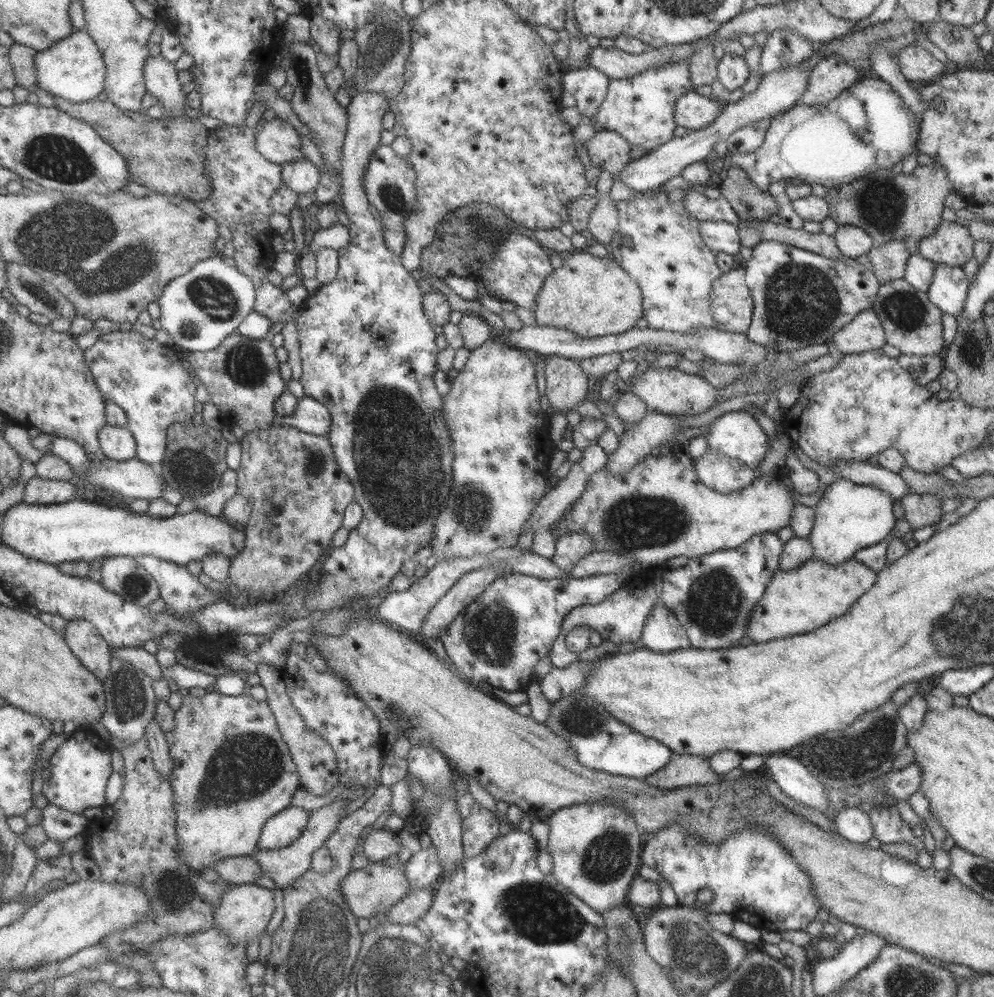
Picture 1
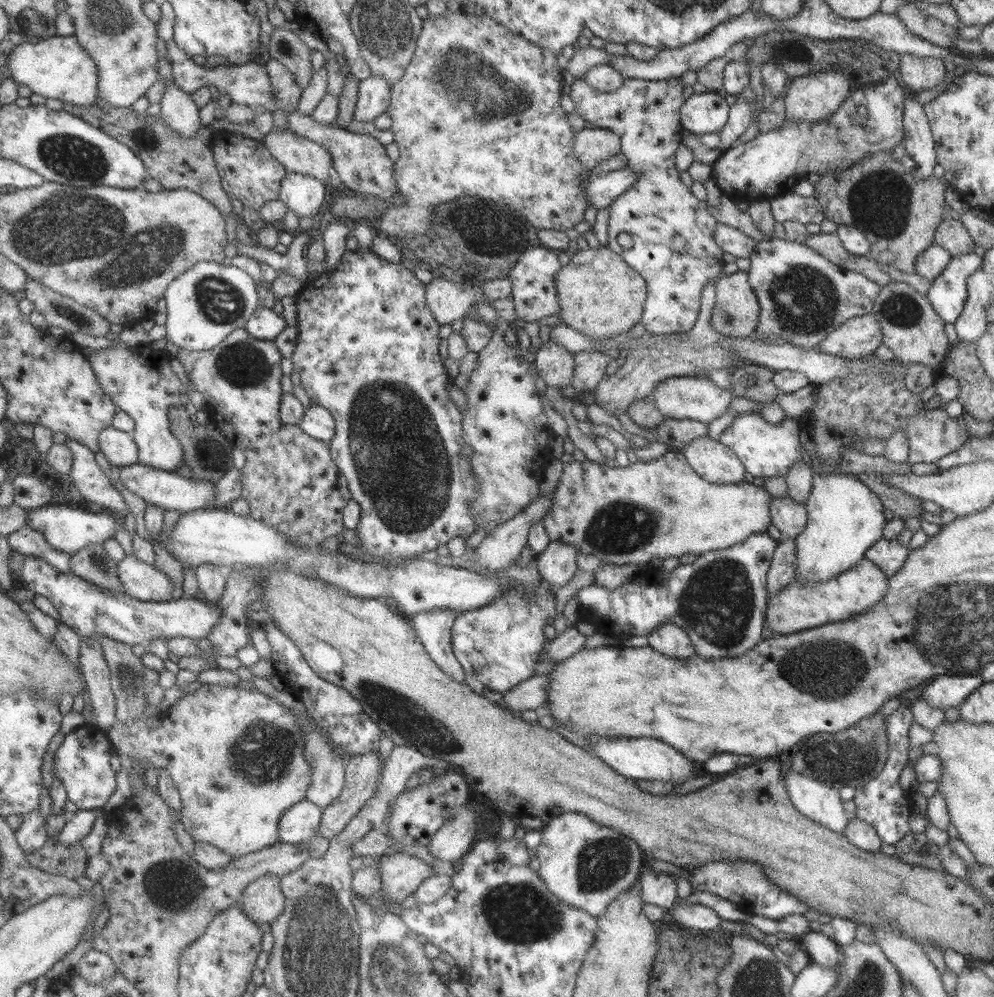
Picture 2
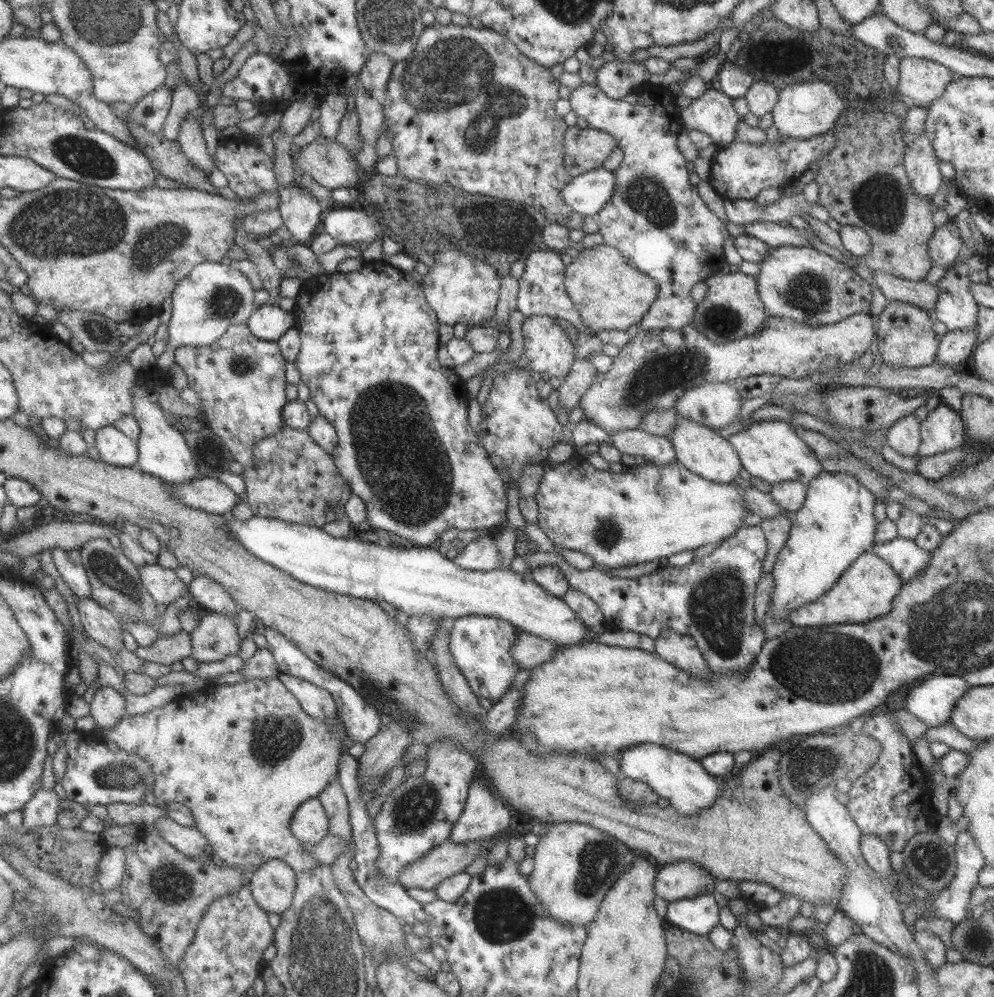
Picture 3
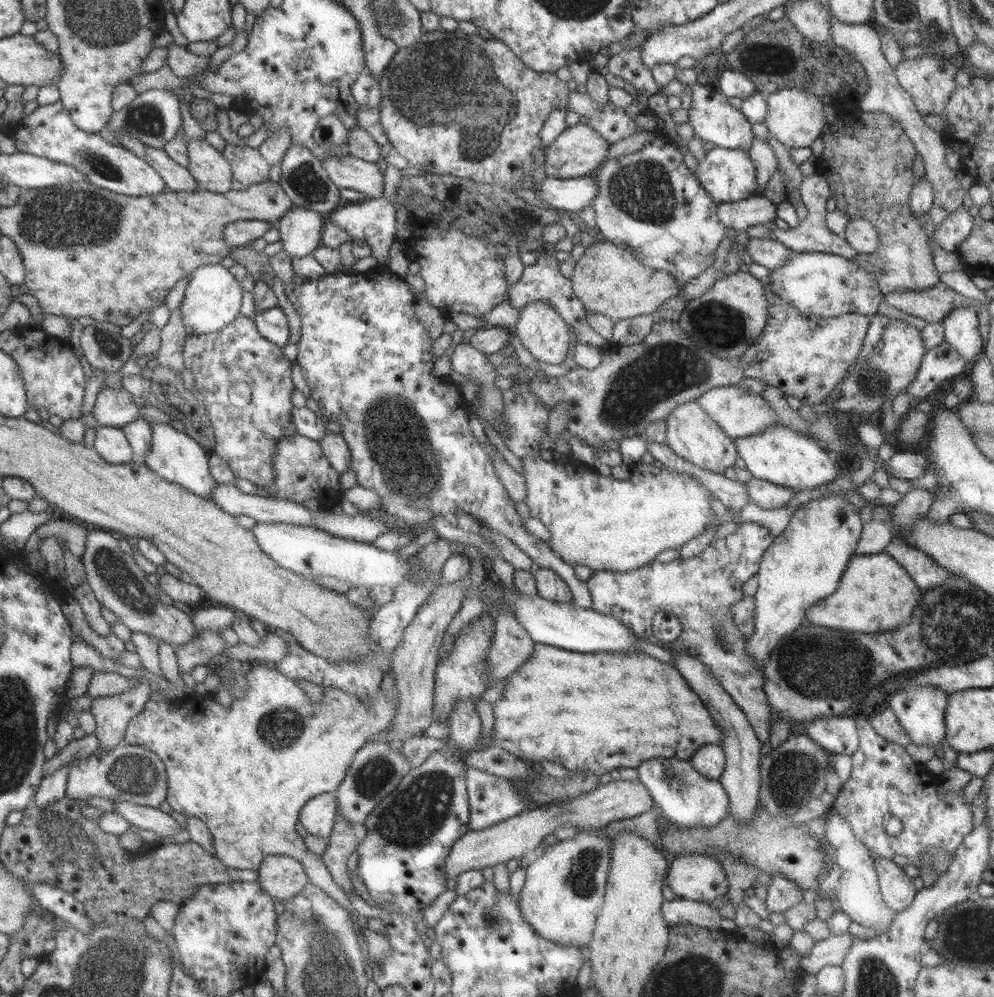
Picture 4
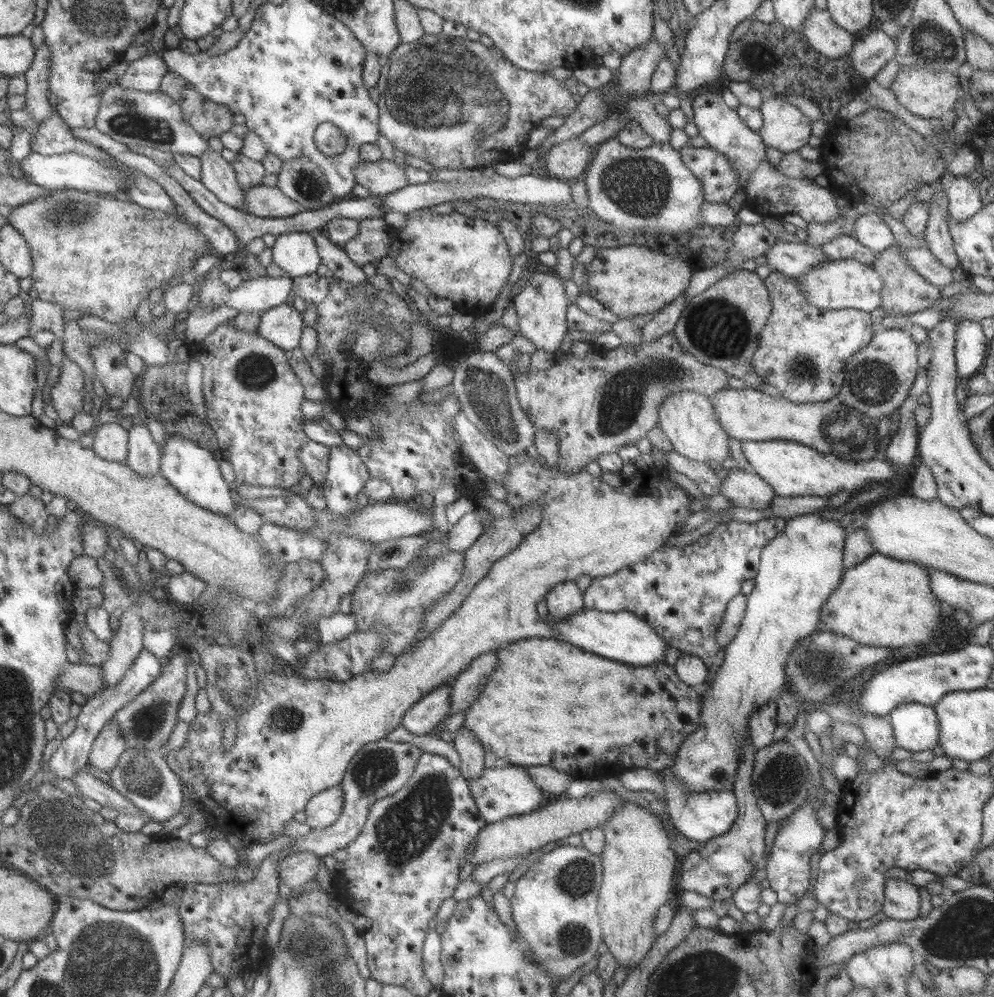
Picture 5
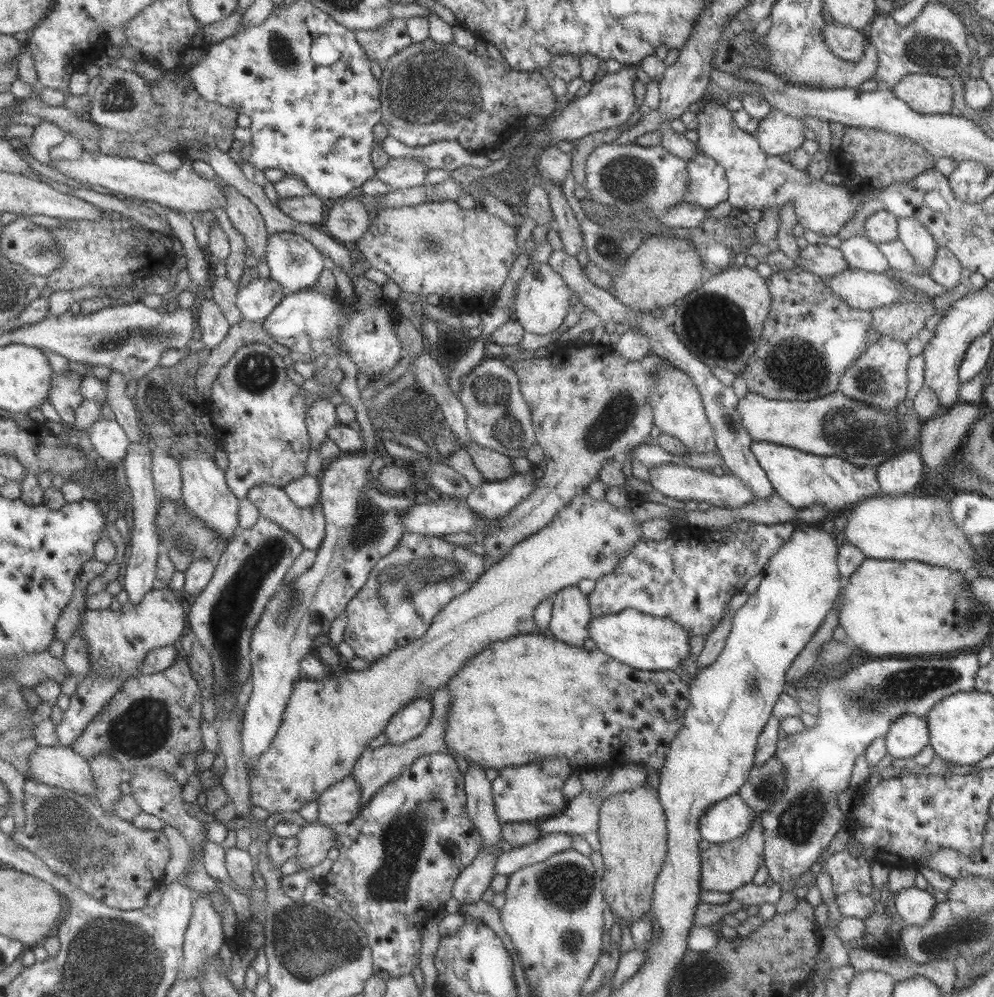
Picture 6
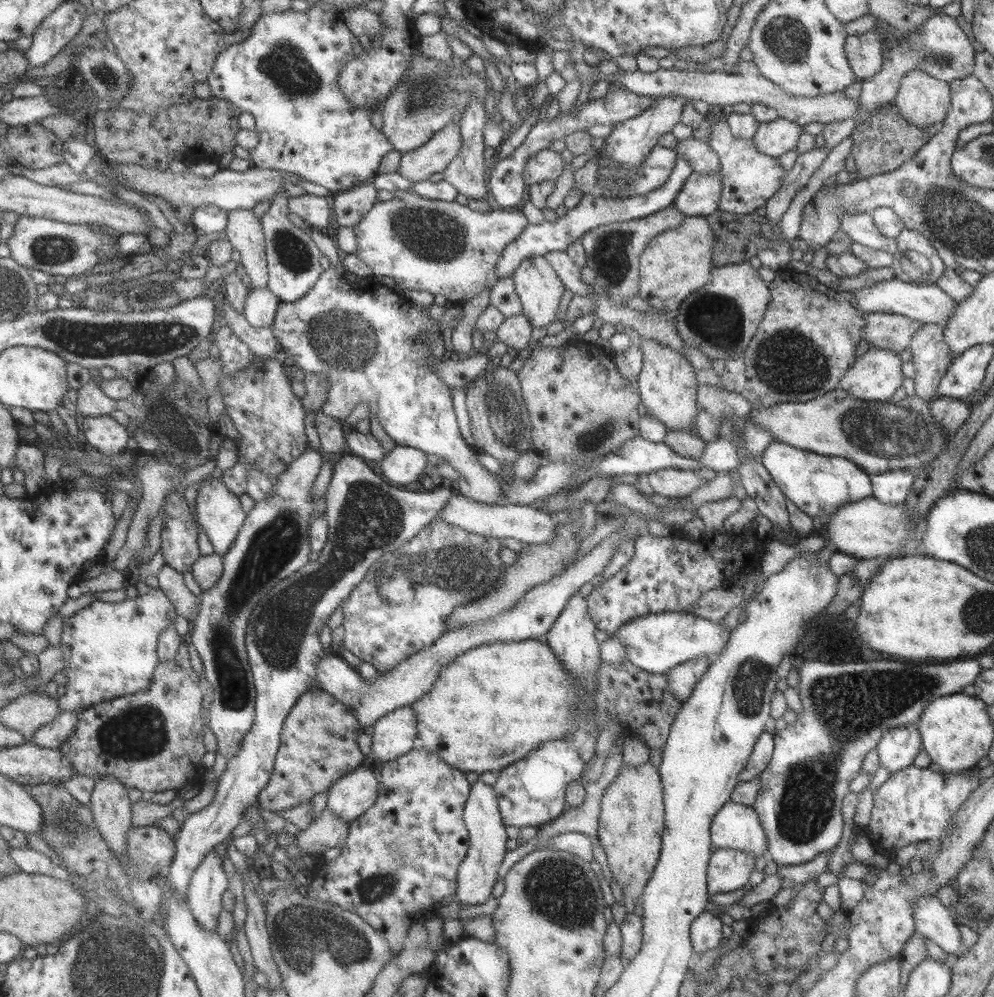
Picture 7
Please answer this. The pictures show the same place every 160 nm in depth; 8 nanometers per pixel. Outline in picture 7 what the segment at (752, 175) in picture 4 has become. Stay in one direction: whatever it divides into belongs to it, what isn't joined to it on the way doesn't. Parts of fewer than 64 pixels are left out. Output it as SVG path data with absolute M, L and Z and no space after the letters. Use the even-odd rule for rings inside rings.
M691 171L679 192L673 208L683 216L713 215L718 209L719 196L722 190L720 173L709 175Z

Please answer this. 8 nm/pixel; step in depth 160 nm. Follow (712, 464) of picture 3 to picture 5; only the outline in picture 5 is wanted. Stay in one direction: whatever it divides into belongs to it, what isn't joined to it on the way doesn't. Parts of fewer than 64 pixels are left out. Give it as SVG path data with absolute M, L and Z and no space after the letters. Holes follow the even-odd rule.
M692 390L670 394L659 405L657 425L671 443L672 449L685 458L702 463L708 463L709 460L722 463L730 456L729 436L718 423L710 399L706 395Z

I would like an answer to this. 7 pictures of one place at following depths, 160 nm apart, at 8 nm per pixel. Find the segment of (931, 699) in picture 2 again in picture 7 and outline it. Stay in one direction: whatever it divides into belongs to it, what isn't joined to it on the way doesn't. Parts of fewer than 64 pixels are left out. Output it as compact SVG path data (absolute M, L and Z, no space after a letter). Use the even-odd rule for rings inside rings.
M914 724L899 725L887 730L875 748L880 766L891 773L911 765L920 750L921 738Z

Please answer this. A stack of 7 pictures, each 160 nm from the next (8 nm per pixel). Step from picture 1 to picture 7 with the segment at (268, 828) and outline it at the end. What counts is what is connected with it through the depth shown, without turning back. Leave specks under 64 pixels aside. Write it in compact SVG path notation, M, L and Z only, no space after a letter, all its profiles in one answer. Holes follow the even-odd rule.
M369 762L344 774L326 792L327 810L345 823L355 821L369 806L373 806L377 780L377 770Z

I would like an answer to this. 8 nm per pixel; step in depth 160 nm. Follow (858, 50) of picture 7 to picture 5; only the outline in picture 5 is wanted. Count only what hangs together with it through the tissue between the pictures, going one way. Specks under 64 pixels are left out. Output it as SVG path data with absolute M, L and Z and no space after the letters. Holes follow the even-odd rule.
M819 8L809 11L800 33L813 50L827 58L839 58L849 53L858 37L837 26L827 9Z

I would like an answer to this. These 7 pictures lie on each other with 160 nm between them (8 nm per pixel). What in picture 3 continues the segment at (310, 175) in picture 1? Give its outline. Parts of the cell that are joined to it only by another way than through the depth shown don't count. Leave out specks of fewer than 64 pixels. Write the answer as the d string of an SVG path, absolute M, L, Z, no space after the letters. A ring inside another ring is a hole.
M295 183L278 192L279 206L276 210L281 216L282 226L297 244L303 245L320 230L322 210L317 200L311 198L307 192L299 190Z

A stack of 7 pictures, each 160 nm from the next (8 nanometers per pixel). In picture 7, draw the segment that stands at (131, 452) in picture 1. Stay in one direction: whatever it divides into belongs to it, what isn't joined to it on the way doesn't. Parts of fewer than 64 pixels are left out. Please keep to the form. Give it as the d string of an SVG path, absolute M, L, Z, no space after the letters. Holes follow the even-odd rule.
M110 415L85 416L81 431L84 440L105 456L116 456L131 444L129 429Z

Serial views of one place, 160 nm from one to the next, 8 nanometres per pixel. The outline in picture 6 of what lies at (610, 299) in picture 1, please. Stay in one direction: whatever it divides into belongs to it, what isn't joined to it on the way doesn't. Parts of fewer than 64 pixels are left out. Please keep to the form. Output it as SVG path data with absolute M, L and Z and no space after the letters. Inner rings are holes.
M651 236L646 238L633 254L627 256L619 276L611 280L610 293L617 302L639 311L667 309L676 304L703 283L703 264L695 247L675 237Z

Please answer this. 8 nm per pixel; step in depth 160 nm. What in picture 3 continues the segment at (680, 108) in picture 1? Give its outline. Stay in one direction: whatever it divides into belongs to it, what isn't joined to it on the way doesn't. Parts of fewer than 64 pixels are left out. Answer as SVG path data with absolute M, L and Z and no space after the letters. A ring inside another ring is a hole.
M711 85L680 111L680 120L687 130L699 130L723 146L733 141L735 125L742 119L733 111L731 99Z

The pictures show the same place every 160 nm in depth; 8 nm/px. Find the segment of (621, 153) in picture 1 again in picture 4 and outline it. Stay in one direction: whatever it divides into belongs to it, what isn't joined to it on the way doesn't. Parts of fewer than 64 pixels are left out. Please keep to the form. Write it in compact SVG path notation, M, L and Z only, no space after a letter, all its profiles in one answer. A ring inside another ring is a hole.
M585 123L568 126L548 144L545 153L544 171L546 176L557 178L575 178L593 174L607 160L608 143L602 136Z

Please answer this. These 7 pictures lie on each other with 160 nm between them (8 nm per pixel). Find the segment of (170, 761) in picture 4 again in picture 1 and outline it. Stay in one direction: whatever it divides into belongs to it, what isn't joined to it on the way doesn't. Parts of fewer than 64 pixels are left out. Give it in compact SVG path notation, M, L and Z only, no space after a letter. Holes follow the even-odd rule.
M210 689L206 690L204 696L195 698L183 693L182 702L178 710L173 712L174 724L171 731L163 732L163 738L167 742L169 758L172 760L172 767L168 774L171 790L174 798L174 812L176 815L175 822L175 838L176 838L176 856L184 862L193 872L201 873L204 866L212 867L220 858L228 856L251 856L256 850L256 842L263 824L267 818L271 818L275 814L281 812L287 807L290 807L291 796L300 787L300 780L296 772L296 766L289 755L287 745L283 743L279 730L275 723L275 718L271 713L271 709L266 701L257 702L248 694L238 696L226 696L219 692L213 692Z

